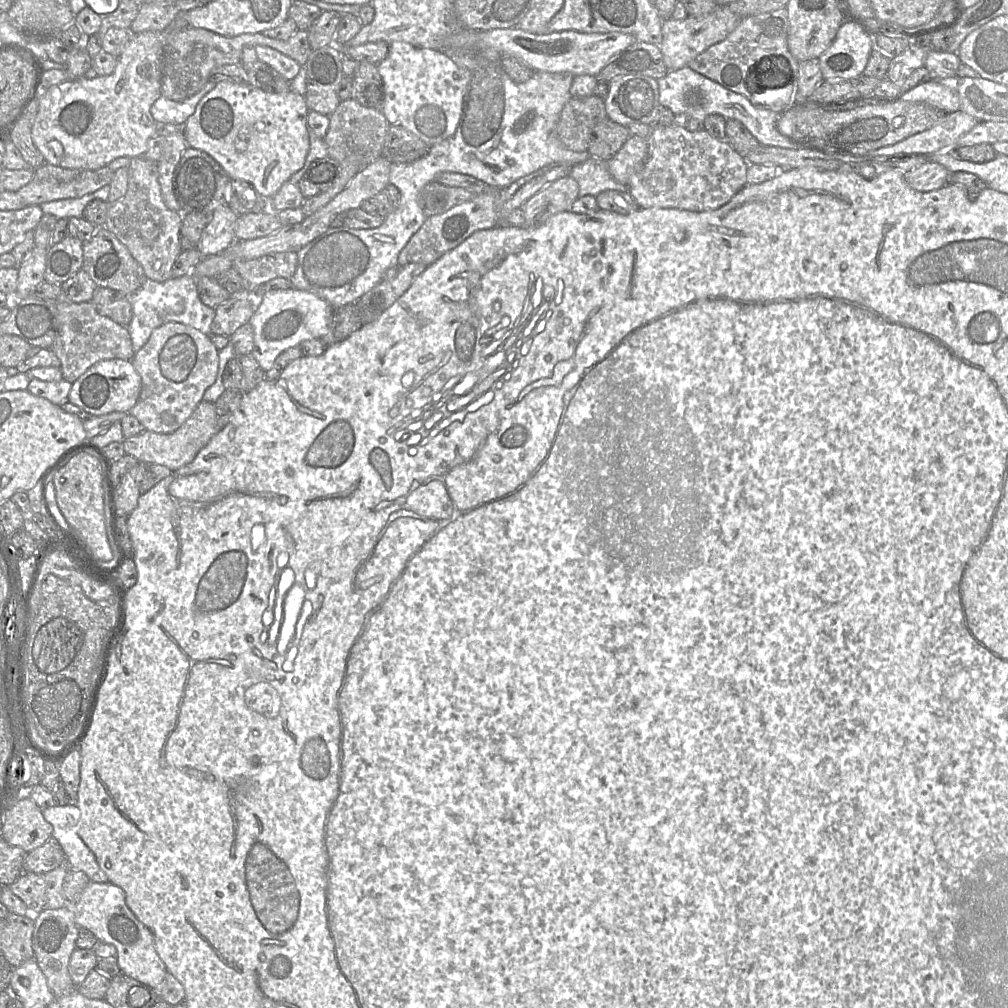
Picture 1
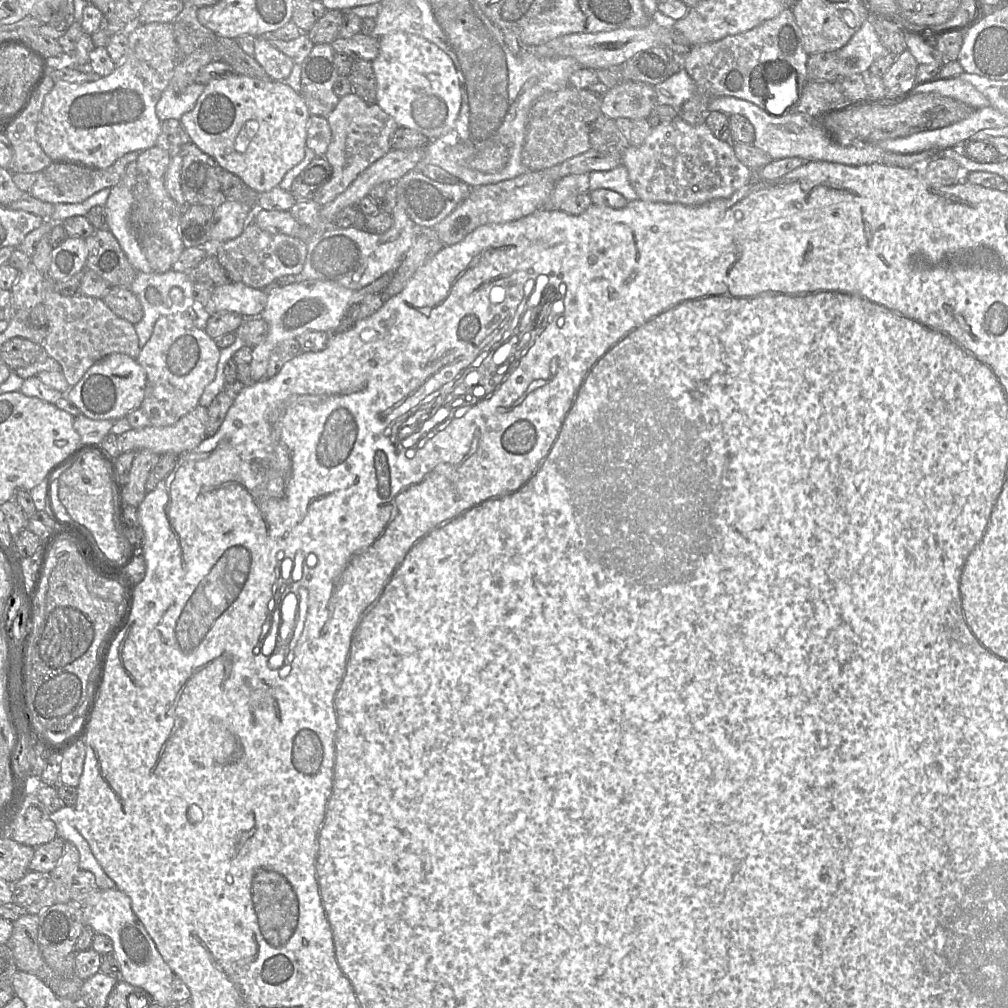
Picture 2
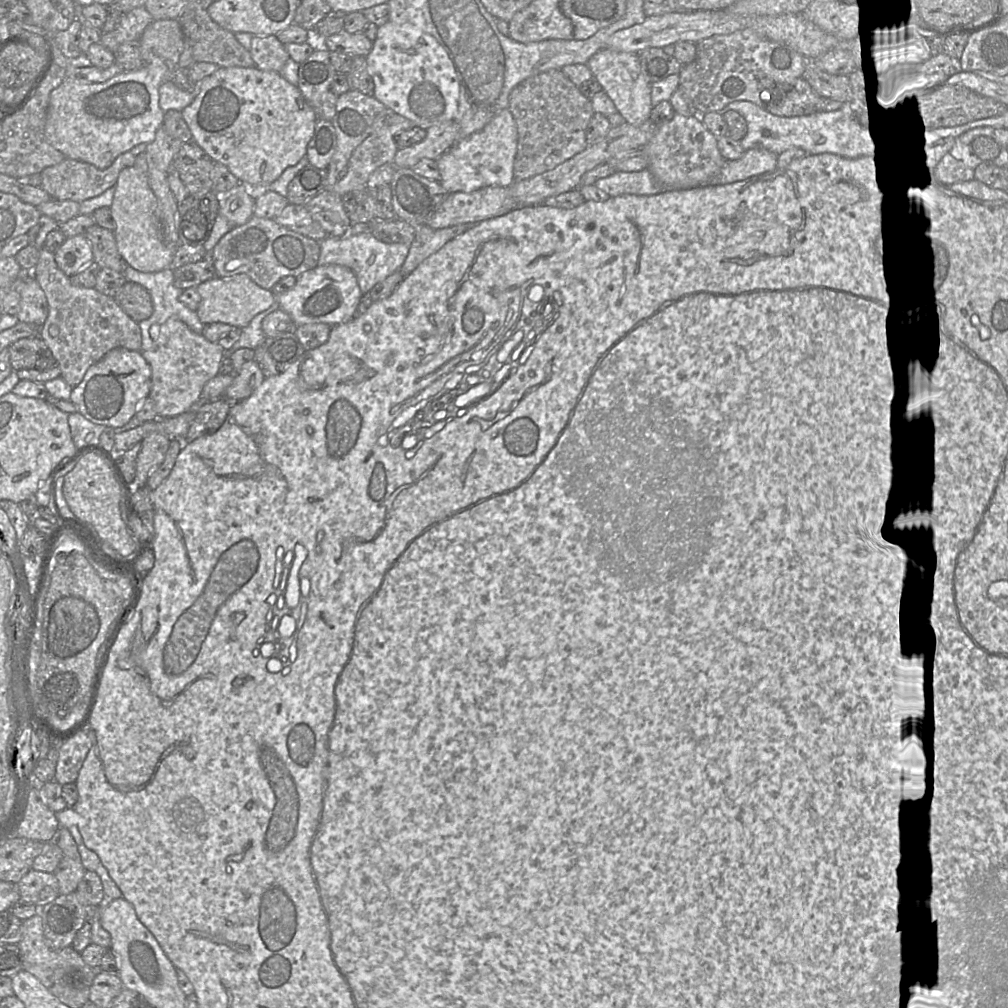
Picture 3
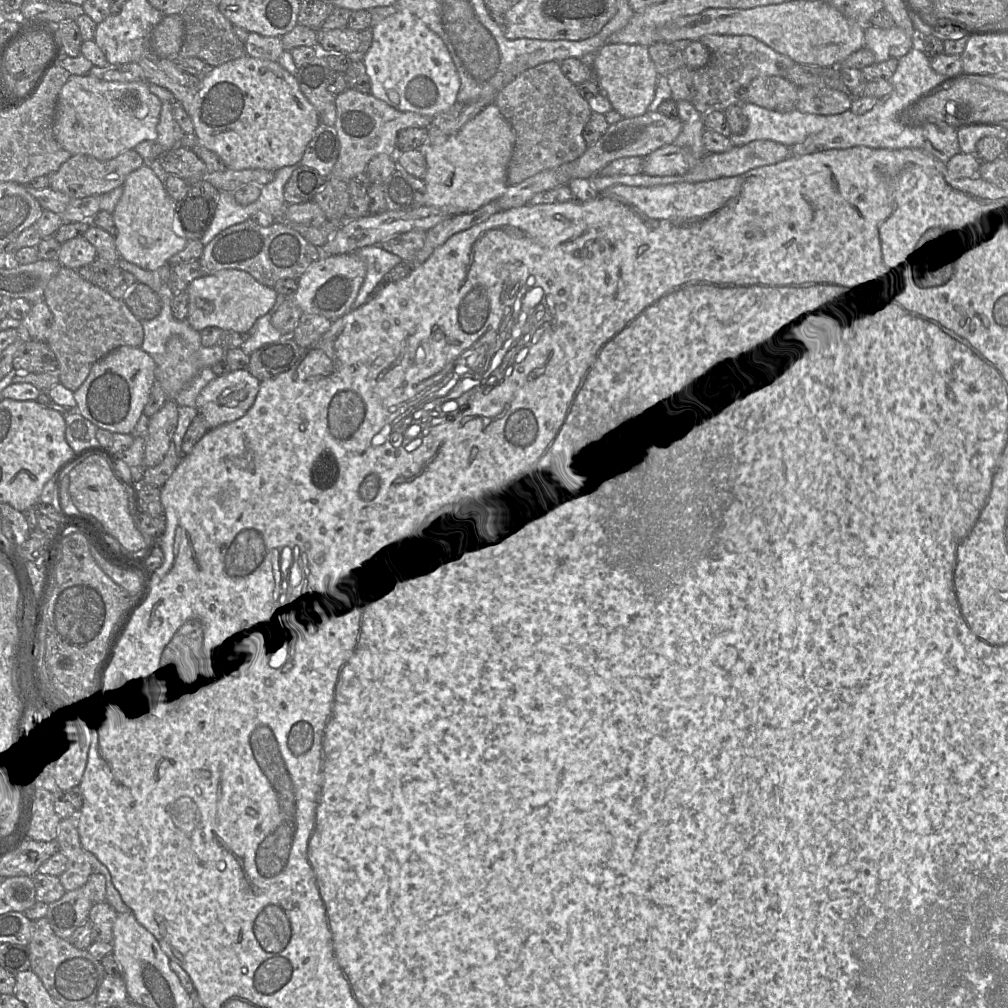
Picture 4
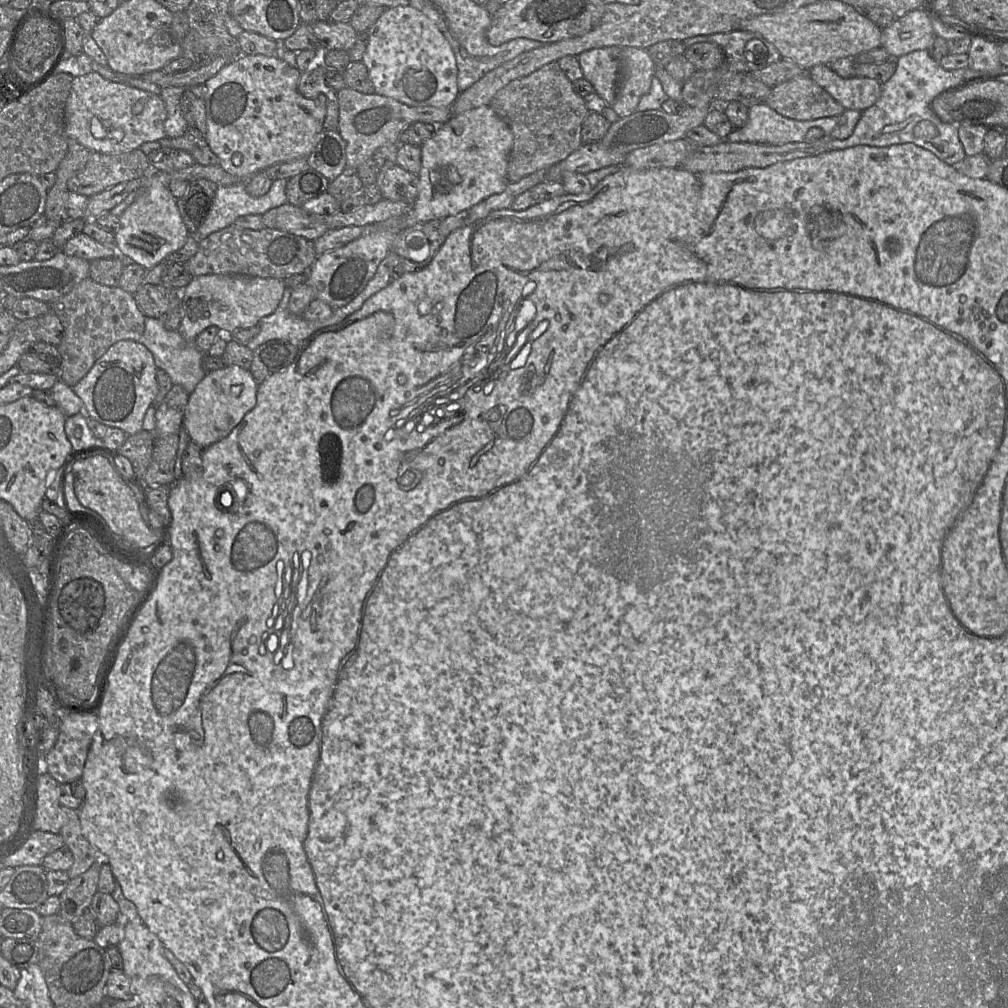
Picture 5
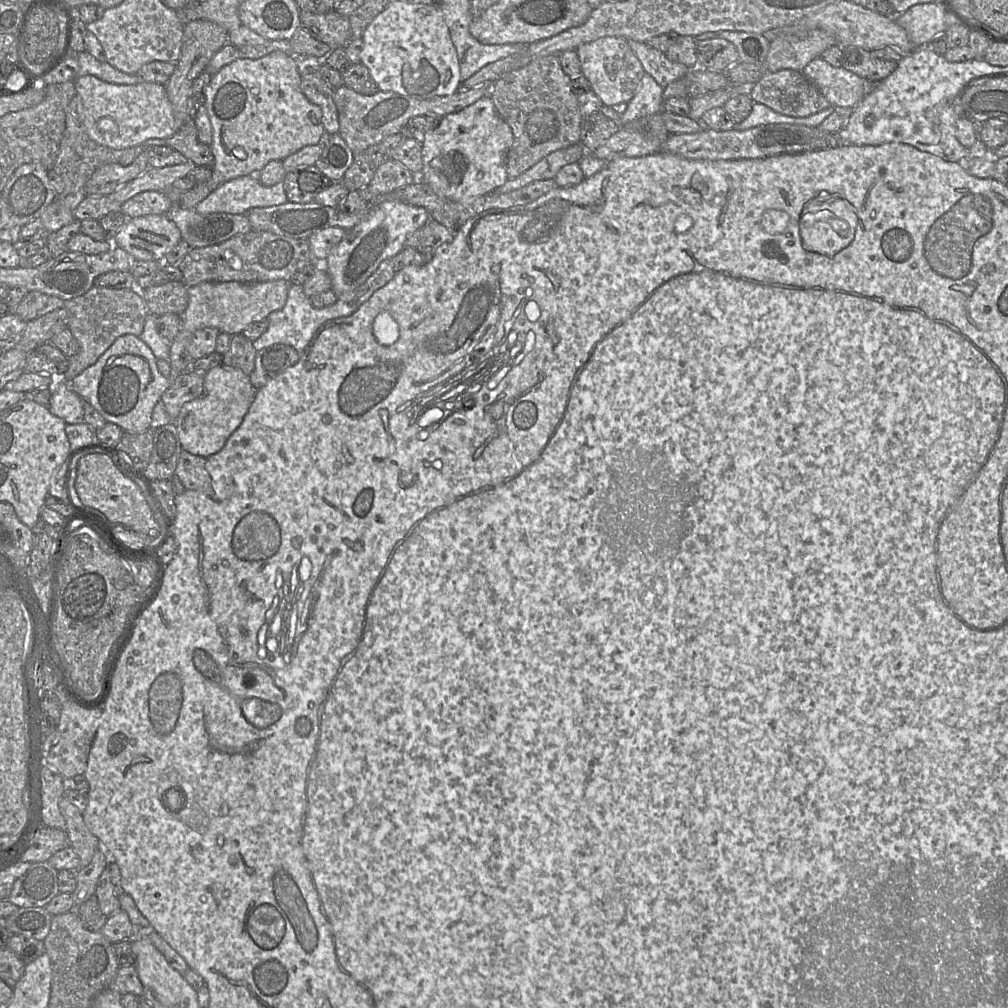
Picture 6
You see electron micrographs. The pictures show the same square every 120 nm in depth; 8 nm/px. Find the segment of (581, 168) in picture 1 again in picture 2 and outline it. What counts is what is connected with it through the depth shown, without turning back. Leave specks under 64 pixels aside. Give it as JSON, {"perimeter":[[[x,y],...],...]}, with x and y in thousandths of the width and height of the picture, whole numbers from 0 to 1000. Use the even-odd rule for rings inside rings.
{"perimeter":[[[616,163],[603,170],[584,172],[584,189],[600,187],[616,192],[624,200],[633,198],[633,193],[626,184],[622,167]]]}

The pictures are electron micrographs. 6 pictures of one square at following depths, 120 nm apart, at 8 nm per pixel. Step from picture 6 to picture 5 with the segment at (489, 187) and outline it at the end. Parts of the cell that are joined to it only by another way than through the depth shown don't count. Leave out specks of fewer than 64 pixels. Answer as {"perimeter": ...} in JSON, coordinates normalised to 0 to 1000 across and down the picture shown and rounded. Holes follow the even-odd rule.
{"perimeter":[[[486,104],[448,115],[434,125],[431,134],[417,145],[416,190],[410,208],[419,220],[435,220],[450,214],[489,192],[499,190],[505,182],[503,165],[509,131]]]}

